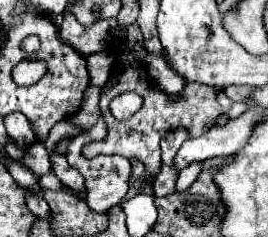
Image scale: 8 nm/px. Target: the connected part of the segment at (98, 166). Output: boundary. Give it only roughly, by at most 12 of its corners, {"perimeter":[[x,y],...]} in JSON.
{"perimeter":[[98,123],[68,145],[68,163],[84,179],[94,213],[128,193],[126,157],[84,159],[80,147],[107,135]]}

